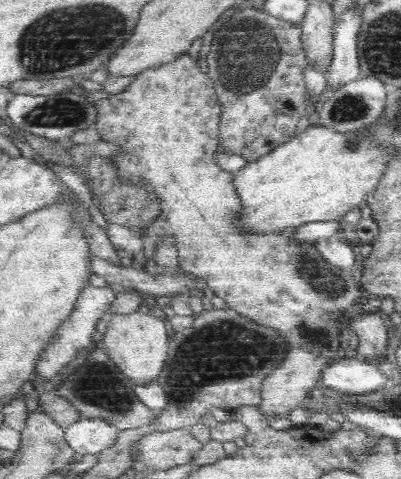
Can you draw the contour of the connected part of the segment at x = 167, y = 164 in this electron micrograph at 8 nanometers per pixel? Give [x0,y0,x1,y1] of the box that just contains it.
[94,53,361,422]

